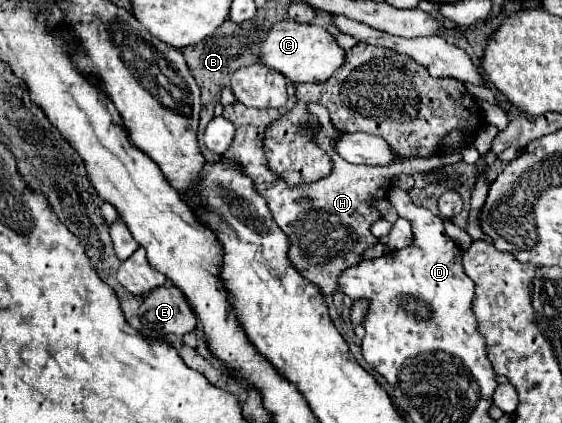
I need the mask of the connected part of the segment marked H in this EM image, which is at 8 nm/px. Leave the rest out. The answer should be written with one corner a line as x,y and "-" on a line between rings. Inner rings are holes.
235,101
227,107
223,107
223,117
229,119
235,127
235,139
231,147
223,153
223,159
233,161
241,167
241,173
253,179
255,191
267,201
267,207
279,225
279,229
289,239
289,261
293,267
313,285
321,289
323,295
333,295
339,291
339,275
361,263
363,253
371,249
377,243
377,237
371,233
371,225
381,219
379,209
373,205
377,199
385,199
393,179
401,173
417,173
417,171
429,171
433,167
445,167
461,161
461,153
457,151
445,151
431,159
405,159
401,163
393,163
389,167
371,167
371,165
353,165
347,163
333,151
333,139
340,135
323,105
311,103
309,113
313,113
319,119
321,125
313,138
315,143
325,151
331,159
333,169
331,175
313,184
303,187
287,187
283,181
277,181
277,177
269,177
269,169
265,169
265,157
261,153
261,133
265,133
265,125
273,121
273,117
279,117
279,109
249,109
243,103
-
301,199
307,199
309,203
301,203
-
373,241
373,243
367,243

